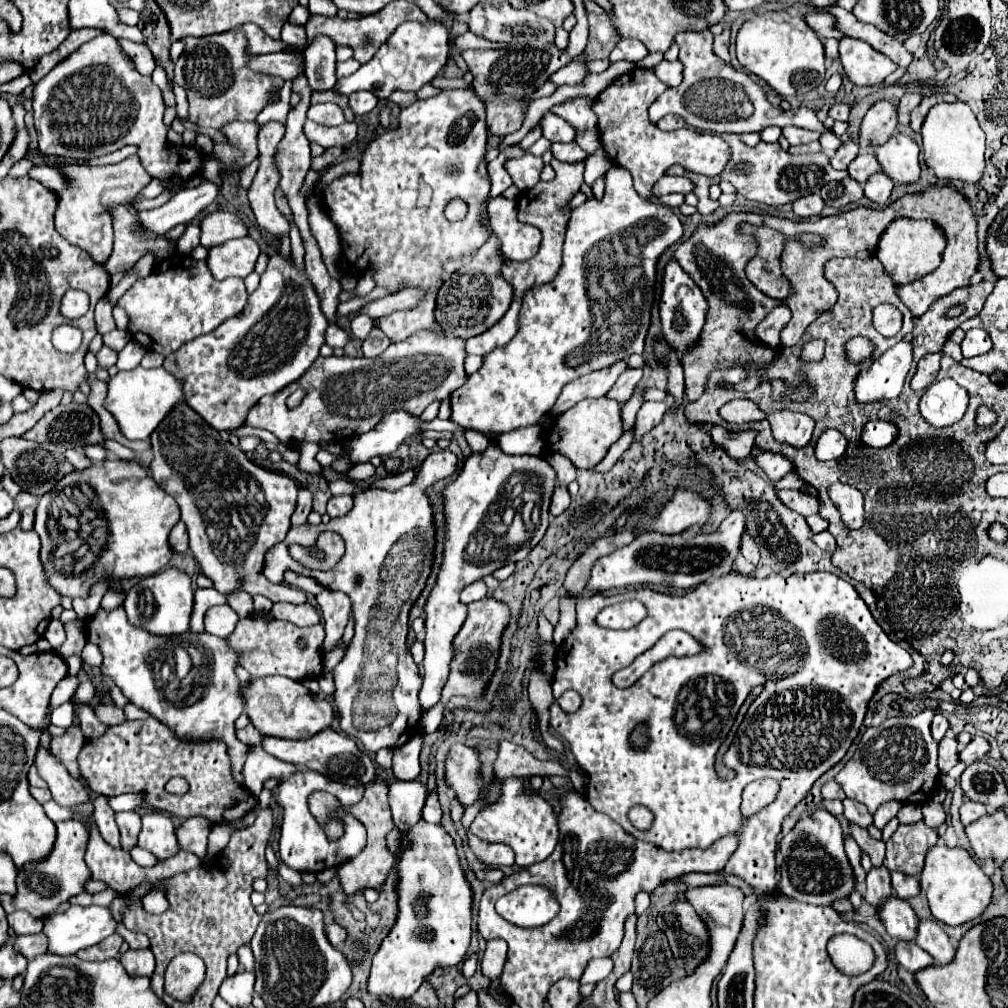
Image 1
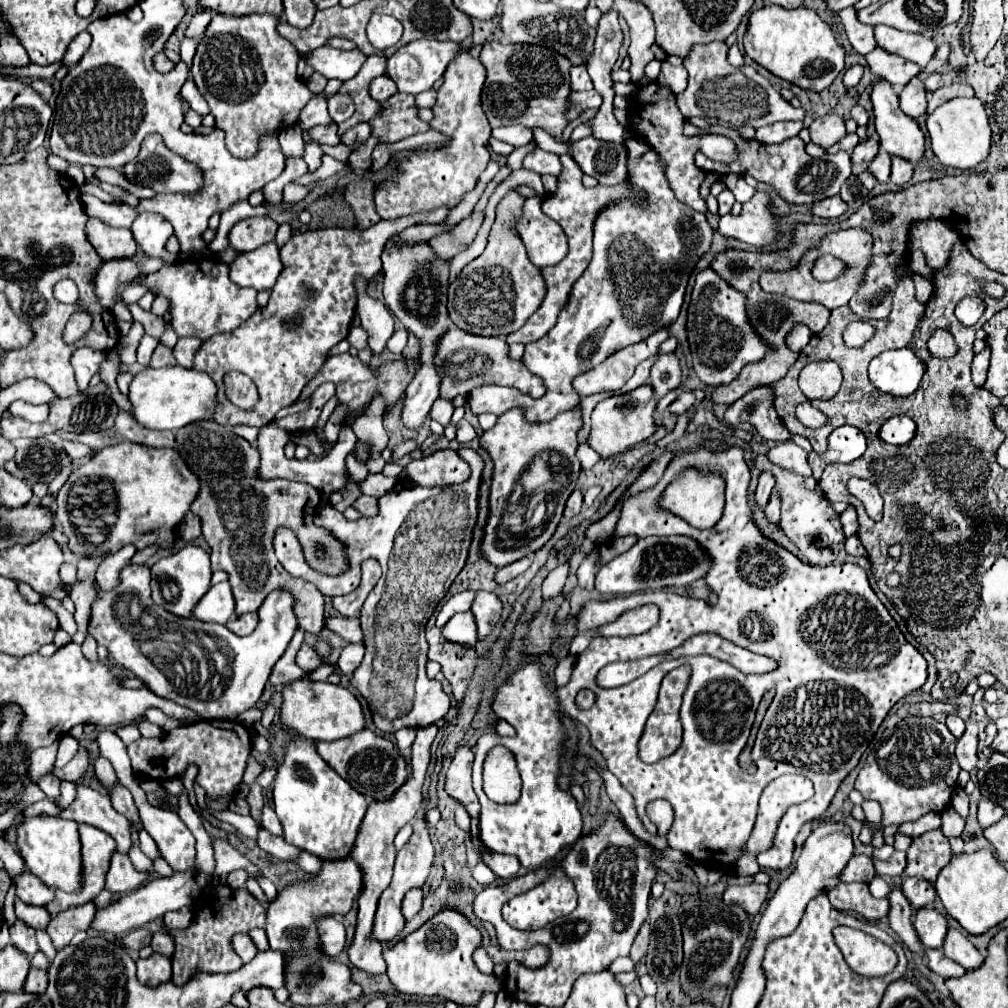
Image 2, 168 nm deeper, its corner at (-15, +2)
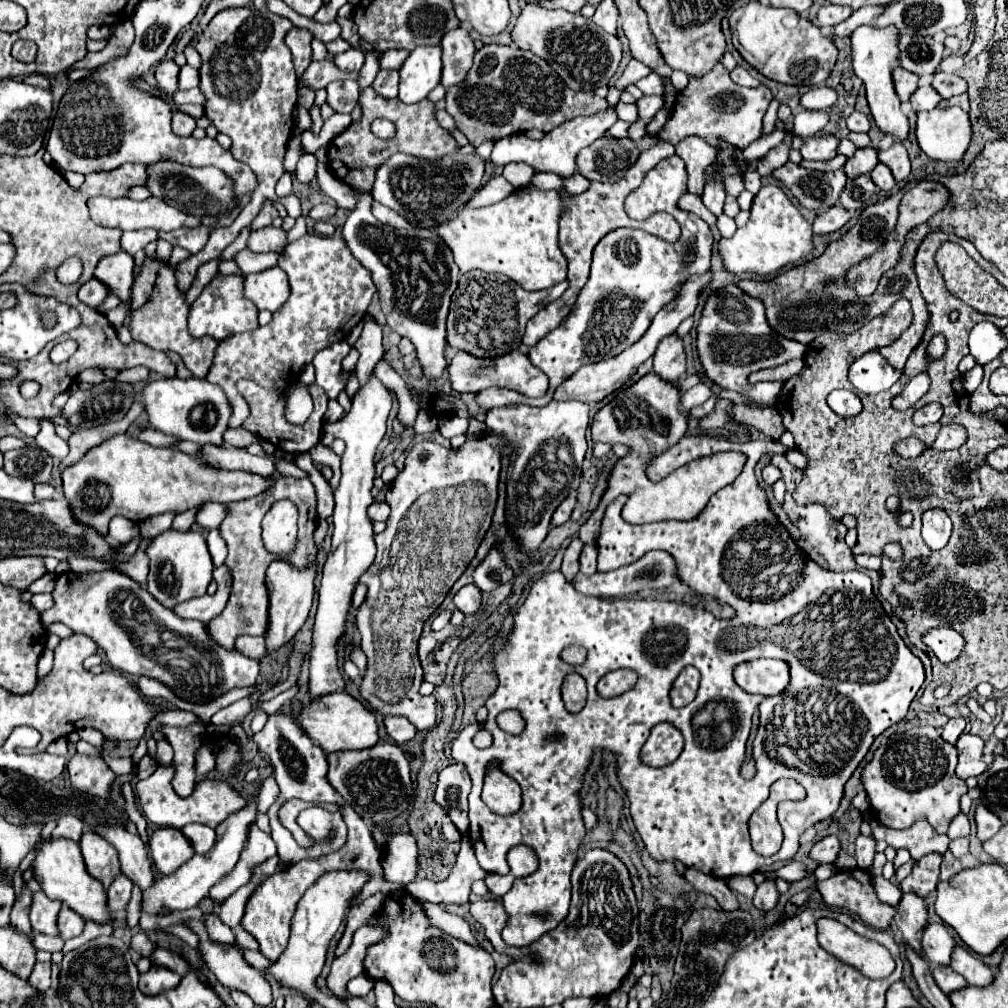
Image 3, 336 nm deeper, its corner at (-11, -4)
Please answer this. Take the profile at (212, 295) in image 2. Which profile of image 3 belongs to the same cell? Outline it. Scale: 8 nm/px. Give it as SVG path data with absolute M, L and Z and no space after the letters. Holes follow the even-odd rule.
M216 275L200 293L200 297L190 307L188 331L192 337L212 335L214 339L226 339L236 333L254 331L258 327L256 305L244 297L244 281L236 275Z

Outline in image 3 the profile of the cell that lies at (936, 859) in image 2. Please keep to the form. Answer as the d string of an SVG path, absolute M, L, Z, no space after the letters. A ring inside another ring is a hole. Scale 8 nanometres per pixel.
M926 855L924 859L916 861L912 873L900 883L904 893L916 893L918 897L930 895L936 885L938 885L938 875L940 875L940 855Z

